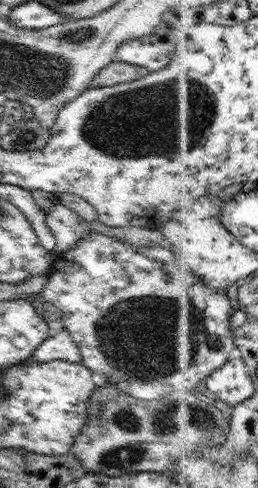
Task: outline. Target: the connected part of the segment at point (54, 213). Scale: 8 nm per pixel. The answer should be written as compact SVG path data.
M55 200L46 215L46 224L56 241L56 250L61 253L70 250L90 233L90 223L78 216L70 207Z

